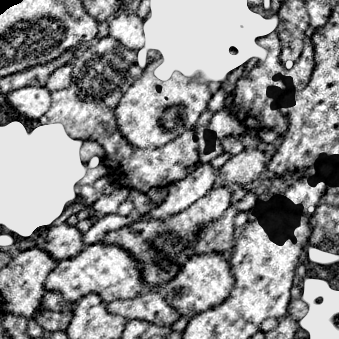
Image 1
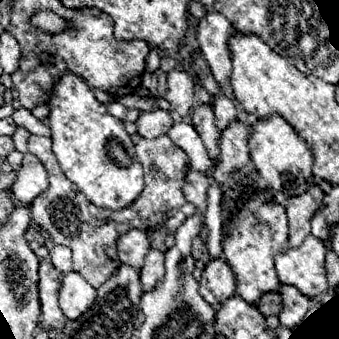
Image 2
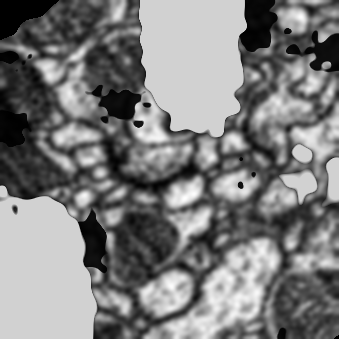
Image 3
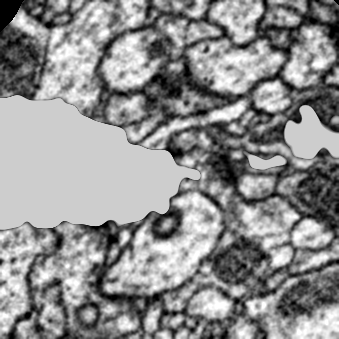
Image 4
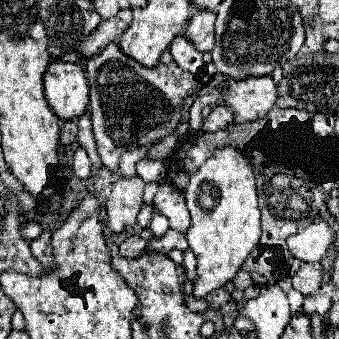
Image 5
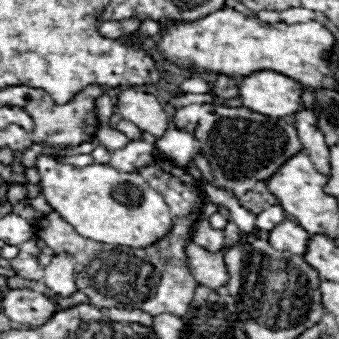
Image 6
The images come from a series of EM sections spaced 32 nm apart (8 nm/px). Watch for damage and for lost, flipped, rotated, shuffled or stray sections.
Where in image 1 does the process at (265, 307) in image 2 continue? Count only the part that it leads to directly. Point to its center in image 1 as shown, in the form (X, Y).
(51, 301)

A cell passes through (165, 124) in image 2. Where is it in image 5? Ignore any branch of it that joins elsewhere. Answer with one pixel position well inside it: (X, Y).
(169, 200)

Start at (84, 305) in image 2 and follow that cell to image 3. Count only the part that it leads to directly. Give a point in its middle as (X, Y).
(51, 69)

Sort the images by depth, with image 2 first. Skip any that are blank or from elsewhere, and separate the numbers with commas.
2, 4, 1, 3, 6, 5

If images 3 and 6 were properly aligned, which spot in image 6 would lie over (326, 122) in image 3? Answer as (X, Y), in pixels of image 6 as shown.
(34, 78)

